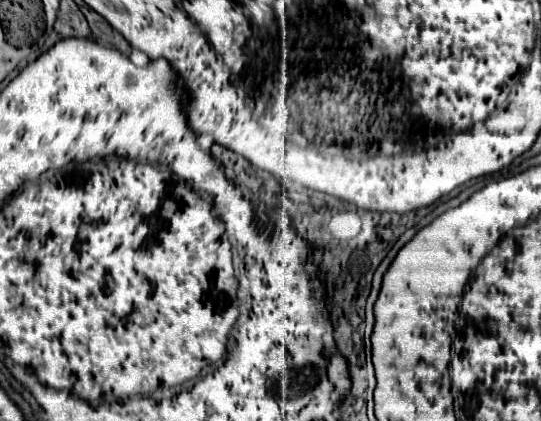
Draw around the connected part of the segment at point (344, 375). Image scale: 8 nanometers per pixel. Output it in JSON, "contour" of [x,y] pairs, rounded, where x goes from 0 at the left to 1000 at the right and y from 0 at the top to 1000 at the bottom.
{"contour":[[[606,838],[610,843],[610,867],[606,867],[606,895],[614,900],[614,910],[621,914],[621,957],[628,957],[643,929],[647,929],[647,895],[643,895],[643,857],[621,838]]]}

